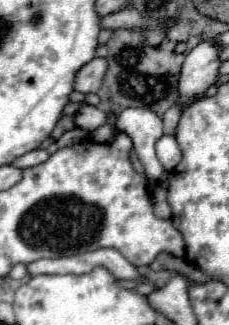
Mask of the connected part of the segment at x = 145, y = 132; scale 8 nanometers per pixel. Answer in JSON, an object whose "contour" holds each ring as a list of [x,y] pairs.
{"contour":[[[125,108],[117,116],[117,130],[129,132],[139,162],[151,182],[157,182],[163,174],[163,166],[155,154],[155,144],[163,136],[162,119],[149,108]]]}

